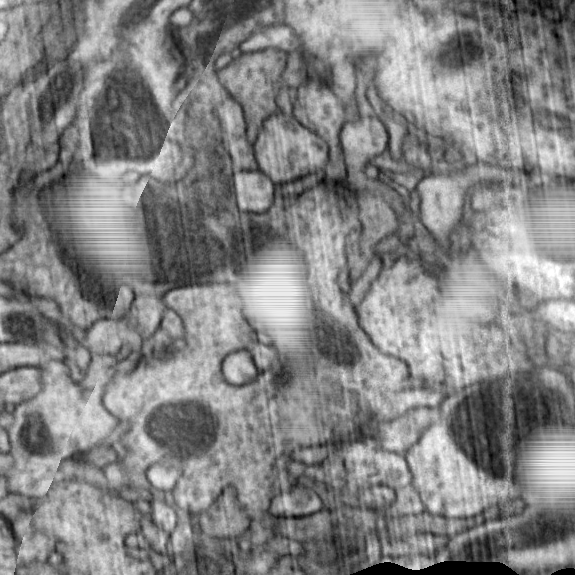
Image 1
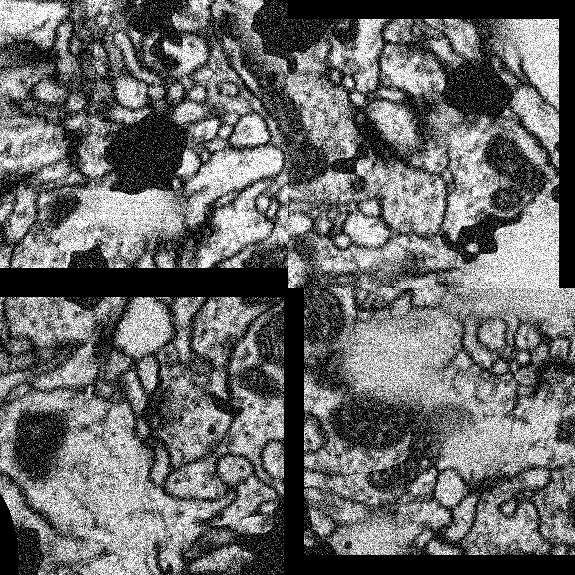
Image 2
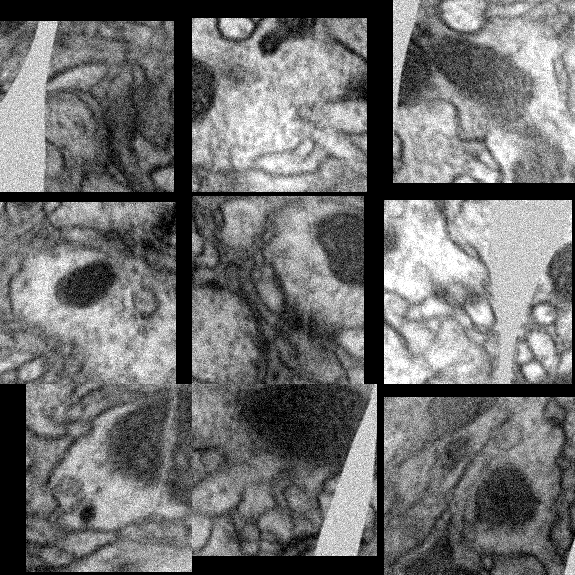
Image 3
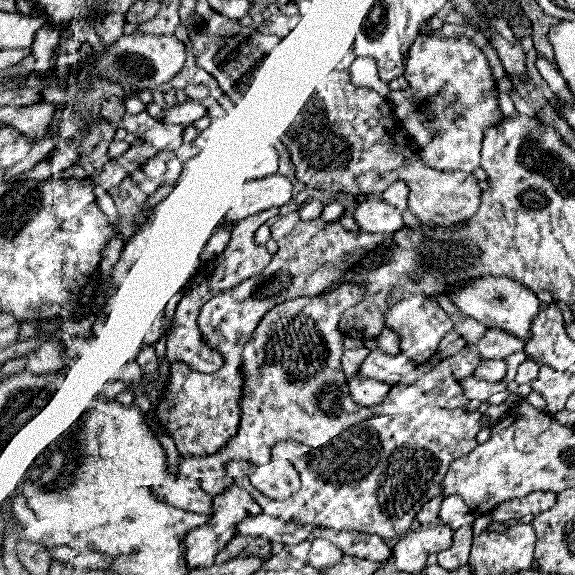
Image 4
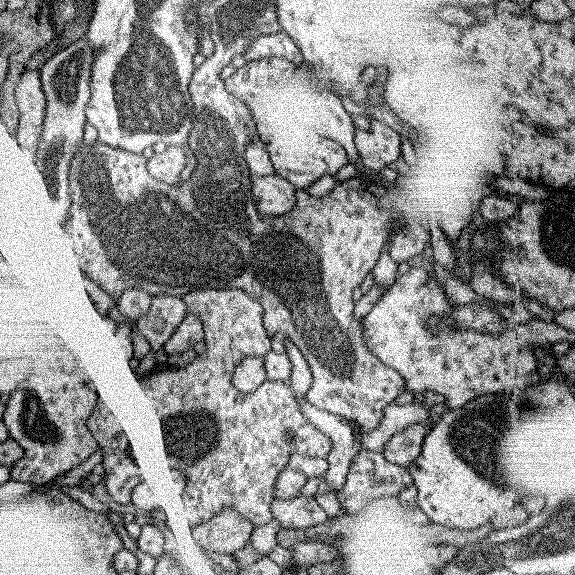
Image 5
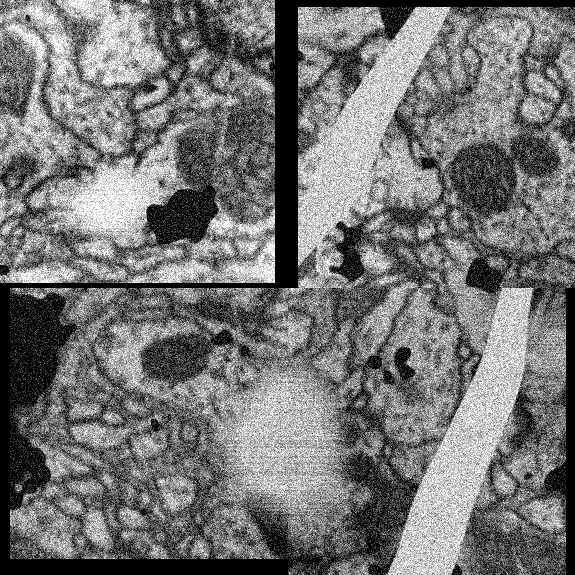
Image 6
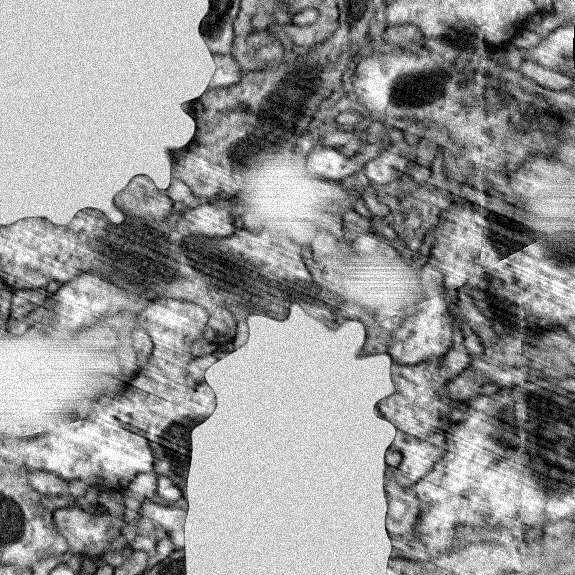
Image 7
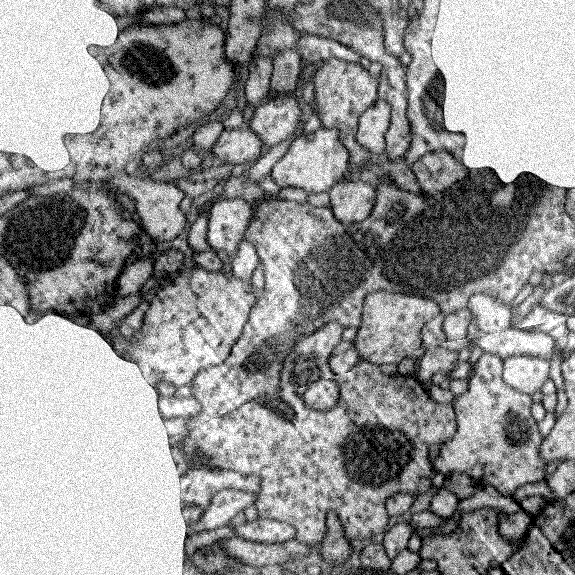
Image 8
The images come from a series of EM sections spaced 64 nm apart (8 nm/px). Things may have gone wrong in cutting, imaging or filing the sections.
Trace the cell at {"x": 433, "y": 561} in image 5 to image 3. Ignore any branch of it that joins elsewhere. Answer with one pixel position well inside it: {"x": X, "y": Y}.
{"x": 52, "y": 557}

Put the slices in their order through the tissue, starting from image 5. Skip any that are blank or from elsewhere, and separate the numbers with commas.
5, 1, 8, 3, 6, 7, 4, 2

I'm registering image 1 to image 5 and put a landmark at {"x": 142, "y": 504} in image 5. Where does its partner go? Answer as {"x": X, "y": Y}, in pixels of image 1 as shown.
{"x": 157, "y": 482}

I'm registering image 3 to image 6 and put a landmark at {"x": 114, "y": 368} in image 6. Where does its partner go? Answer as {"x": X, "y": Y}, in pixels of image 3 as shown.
{"x": 27, "y": 300}

